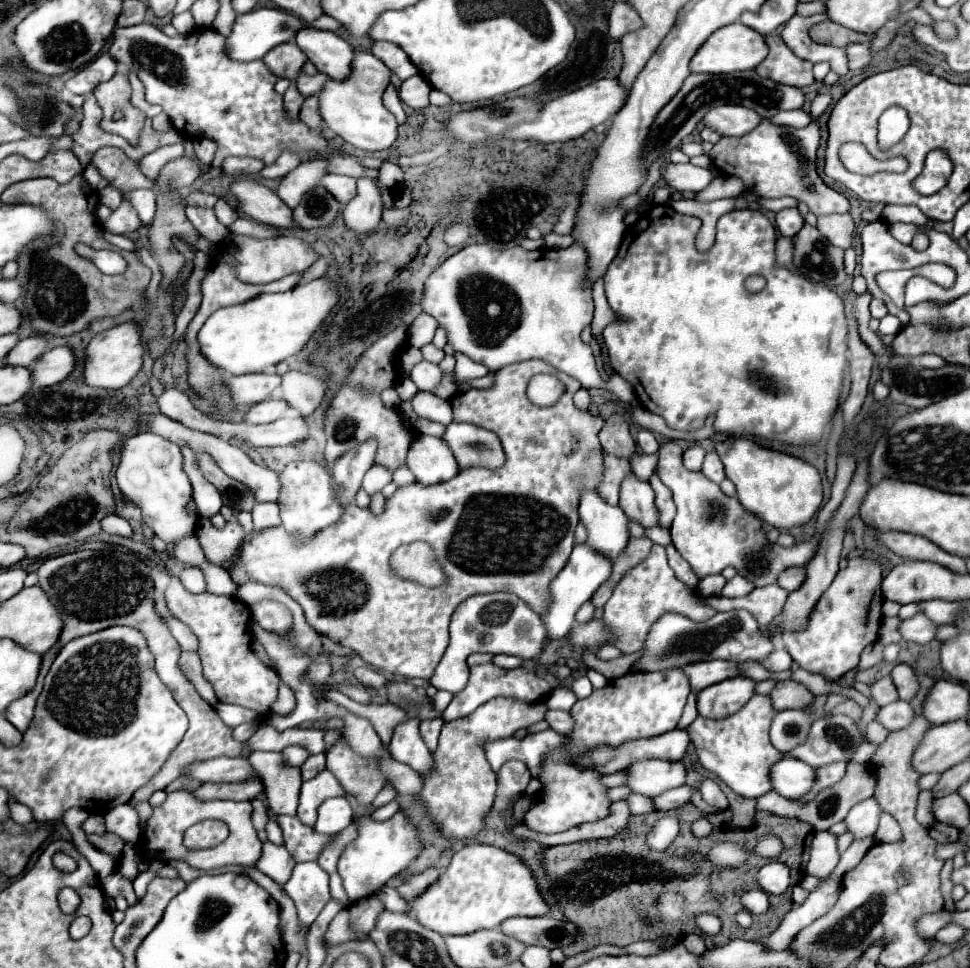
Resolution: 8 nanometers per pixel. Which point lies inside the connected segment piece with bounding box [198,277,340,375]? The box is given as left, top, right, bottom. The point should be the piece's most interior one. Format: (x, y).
(257, 334)

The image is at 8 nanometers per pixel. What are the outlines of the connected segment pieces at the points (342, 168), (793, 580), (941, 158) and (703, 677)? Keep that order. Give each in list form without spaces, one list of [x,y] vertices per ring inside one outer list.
[[[328,157],[330,161],[330,171],[338,173],[338,175],[352,175],[352,177],[360,177],[360,175],[372,175],[374,179],[378,179],[378,171],[376,169],[366,169],[362,165],[358,165],[354,159],[350,157]]]
[[[790,567],[786,571],[780,573],[780,579],[778,579],[778,585],[784,587],[786,591],[796,591],[806,579],[806,569],[804,567]]]
[[[934,149],[926,157],[922,173],[914,179],[916,191],[925,196],[940,191],[952,175],[952,159],[944,149]]]
[[[708,661],[708,663],[692,663],[692,667],[682,667],[690,677],[692,689],[702,691],[714,683],[724,679],[732,679],[740,675],[740,663],[736,661]]]

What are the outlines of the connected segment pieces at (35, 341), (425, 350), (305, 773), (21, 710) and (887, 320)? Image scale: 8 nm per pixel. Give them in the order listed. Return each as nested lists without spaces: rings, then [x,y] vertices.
[[[42,335],[22,339],[22,341],[8,353],[6,365],[32,367],[32,365],[40,359],[40,355],[42,355],[46,349],[48,349],[48,345],[46,345],[46,339],[44,339]]]
[[[428,343],[428,345],[420,347],[420,351],[422,351],[422,357],[428,359],[428,361],[432,361],[432,363],[440,363],[442,357],[444,357],[444,351],[438,349],[434,343]]]
[[[318,753],[318,755],[310,755],[306,759],[306,763],[300,767],[302,769],[302,779],[308,781],[314,775],[318,775],[322,769],[326,767],[326,753]]]
[[[40,677],[38,685],[36,685],[36,689],[34,689],[32,693],[16,699],[16,701],[6,709],[4,717],[6,717],[18,731],[28,729],[28,725],[30,725],[30,721],[32,721],[32,717],[34,717],[34,705],[36,705],[36,699],[38,699],[40,691],[42,691],[42,677]]]
[[[886,315],[880,321],[880,329],[878,329],[880,335],[896,335],[898,331],[900,331],[900,321],[894,315]]]

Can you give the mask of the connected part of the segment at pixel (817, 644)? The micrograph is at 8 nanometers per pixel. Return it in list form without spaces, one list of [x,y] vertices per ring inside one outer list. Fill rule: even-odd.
[[[864,557],[848,559],[848,567],[838,571],[832,585],[820,597],[820,603],[816,603],[816,611],[812,611],[808,629],[782,635],[782,641],[792,659],[802,669],[820,673],[828,681],[836,681],[844,677],[848,671],[856,669],[862,649],[876,641],[882,623],[884,597],[880,583],[882,583],[880,563]]]

